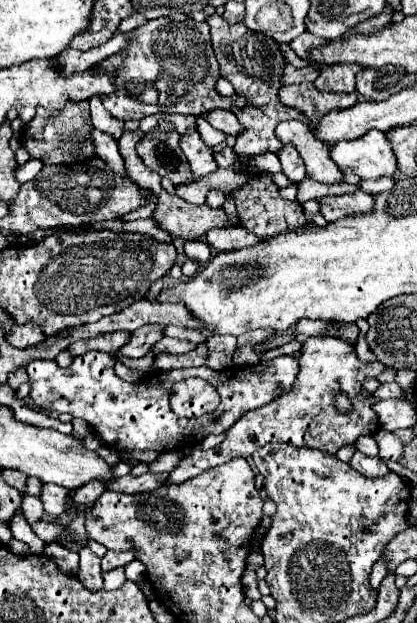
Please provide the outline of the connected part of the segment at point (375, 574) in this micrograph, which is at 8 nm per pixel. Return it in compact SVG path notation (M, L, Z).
M380 556L380 560L374 564L372 574L370 574L370 586L372 586L372 590L374 590L374 592L378 590L380 582L384 580L384 576L386 576L386 574L388 574L388 572L386 572L386 560L384 560L384 556Z

